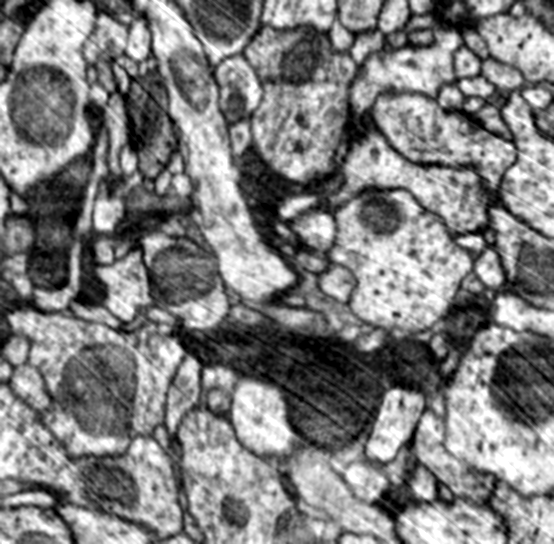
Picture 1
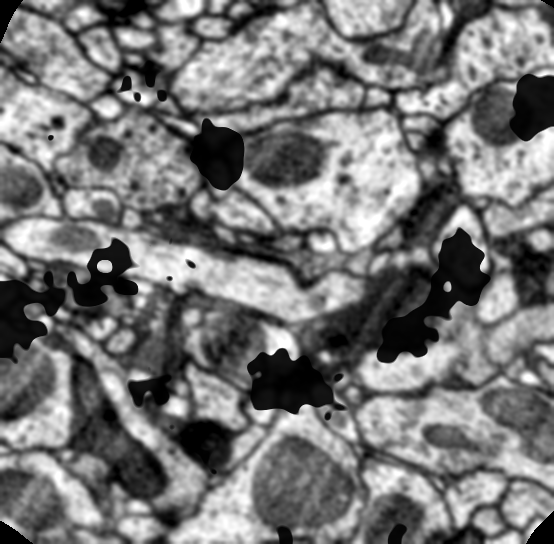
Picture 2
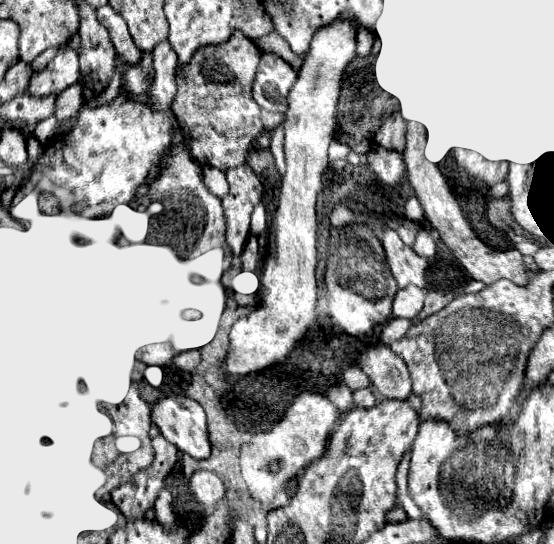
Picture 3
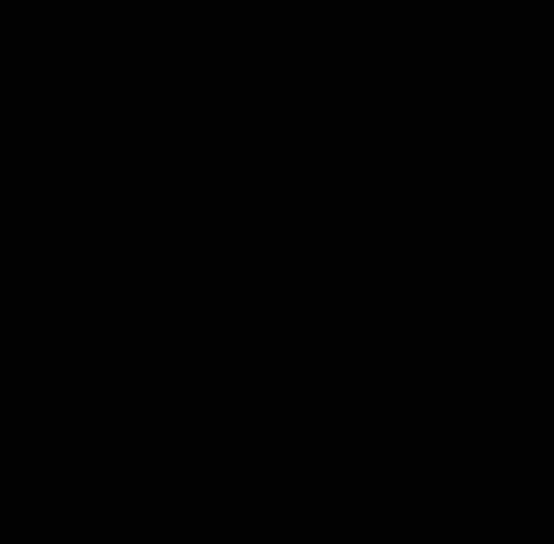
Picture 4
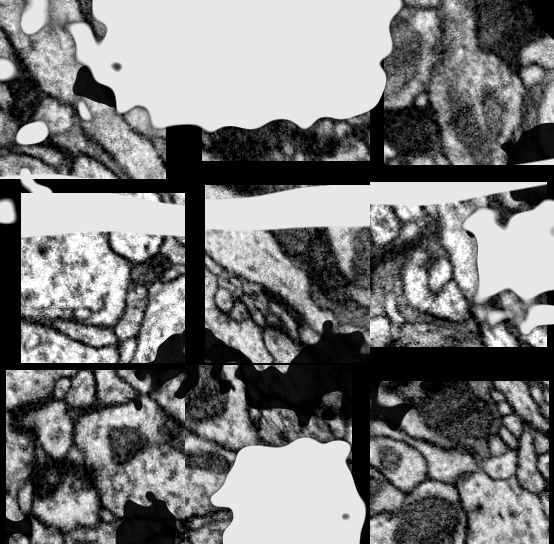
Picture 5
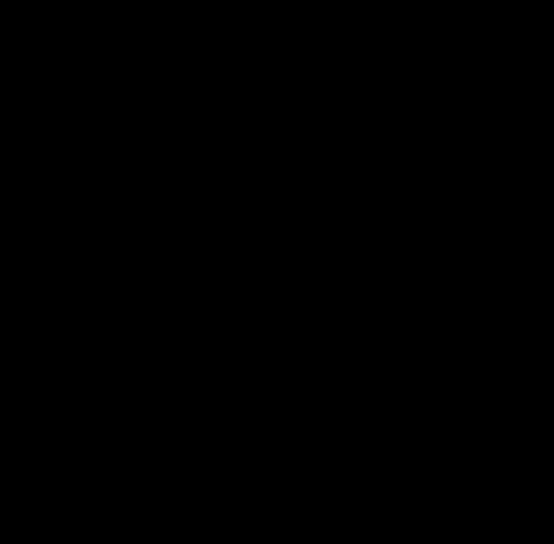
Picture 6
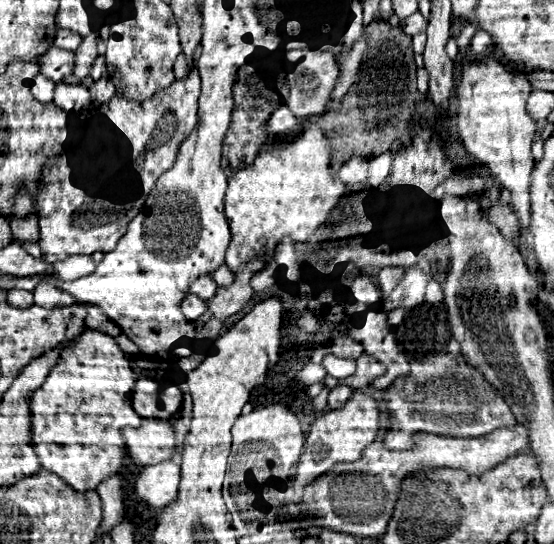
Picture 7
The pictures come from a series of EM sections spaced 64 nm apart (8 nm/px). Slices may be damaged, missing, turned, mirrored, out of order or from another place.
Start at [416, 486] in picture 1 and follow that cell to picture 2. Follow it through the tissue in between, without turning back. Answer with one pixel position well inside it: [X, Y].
[542, 240]

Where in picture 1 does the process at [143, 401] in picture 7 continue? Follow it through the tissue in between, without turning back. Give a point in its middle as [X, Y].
[399, 412]

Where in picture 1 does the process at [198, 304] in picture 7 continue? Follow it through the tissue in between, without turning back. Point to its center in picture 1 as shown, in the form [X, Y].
[339, 284]

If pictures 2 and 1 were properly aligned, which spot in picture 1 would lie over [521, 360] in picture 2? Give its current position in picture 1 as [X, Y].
[342, 530]

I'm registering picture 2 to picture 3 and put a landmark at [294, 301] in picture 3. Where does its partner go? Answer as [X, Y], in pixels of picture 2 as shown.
[286, 301]

